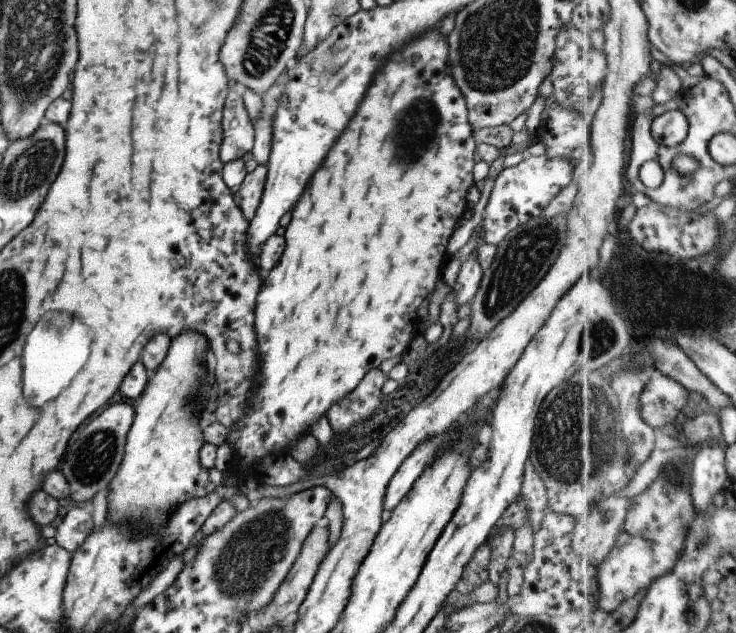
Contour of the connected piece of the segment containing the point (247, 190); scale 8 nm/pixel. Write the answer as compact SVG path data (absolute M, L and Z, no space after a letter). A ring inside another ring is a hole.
M268 162L258 165L254 171L247 173L240 188L233 192L234 202L243 212L246 220L251 221L260 206L268 172Z

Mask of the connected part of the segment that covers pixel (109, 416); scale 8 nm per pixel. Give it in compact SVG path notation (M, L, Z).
M128 402L117 403L106 408L90 424L82 424L74 430L74 434L68 442L68 448L60 460L60 470L62 470L64 478L68 480L68 488L70 488L70 499L67 506L72 503L88 502L98 492L108 488L122 464L124 444L126 444L128 428L134 420L134 412L134 406Z

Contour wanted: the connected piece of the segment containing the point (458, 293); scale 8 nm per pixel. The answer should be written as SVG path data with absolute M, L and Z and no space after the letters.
M474 251L463 260L456 282L451 288L455 294L457 308L461 308L474 298L482 277L483 270L476 260L476 251Z

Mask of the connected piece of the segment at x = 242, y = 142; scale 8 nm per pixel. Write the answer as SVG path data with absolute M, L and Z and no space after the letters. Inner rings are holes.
M233 89L226 96L221 123L224 138L220 142L220 160L225 165L233 160L242 159L254 146L253 122L242 95Z

